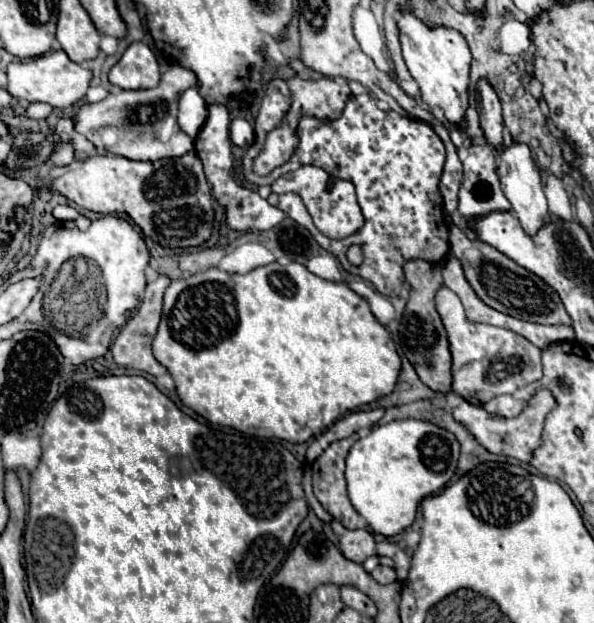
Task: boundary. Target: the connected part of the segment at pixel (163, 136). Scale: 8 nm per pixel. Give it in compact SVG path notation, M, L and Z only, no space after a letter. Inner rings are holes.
M170 67L162 75L160 85L154 87L154 89L116 91L116 93L110 93L106 99L98 101L98 103L84 103L72 115L74 129L78 133L82 133L90 143L94 143L96 149L106 151L106 153L114 153L118 157L126 157L126 159L132 159L132 161L158 161L158 159L164 159L164 157L182 157L184 153L194 149L194 141L180 129L180 125L176 121L172 121L172 113L176 111L180 95L188 87L196 87L194 73L188 71L188 69L182 69L182 67Z

